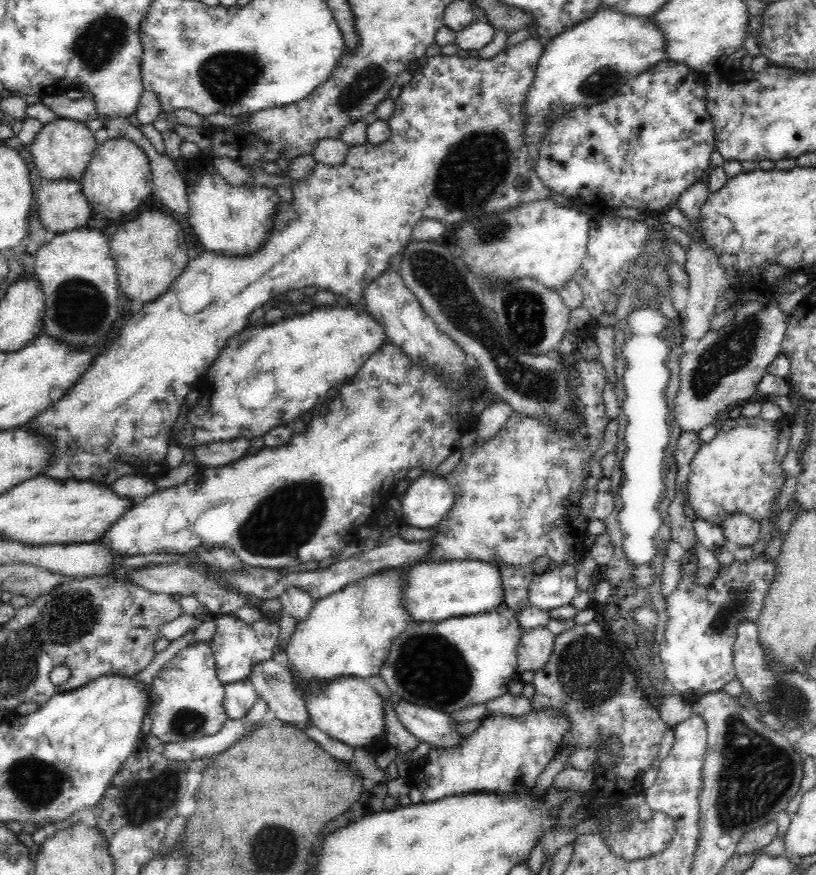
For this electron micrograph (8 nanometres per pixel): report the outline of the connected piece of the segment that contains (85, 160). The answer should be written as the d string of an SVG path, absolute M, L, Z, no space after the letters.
M60 117L44 124L30 145L36 170L38 170L42 180L59 181L60 178L81 180L98 142L87 123Z

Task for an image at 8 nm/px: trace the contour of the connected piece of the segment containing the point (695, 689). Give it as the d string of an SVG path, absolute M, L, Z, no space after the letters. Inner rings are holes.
M765 552L754 554L748 561L735 559L730 564L719 564L720 570L710 584L697 582L697 568L688 574L681 574L674 588L665 591L668 620L660 645L660 658L665 668L667 679L673 684L682 698L689 703L695 703L702 696L718 692L724 684L734 679L733 646L737 639L738 626L742 622L757 622L764 599L775 579L776 560L768 557Z

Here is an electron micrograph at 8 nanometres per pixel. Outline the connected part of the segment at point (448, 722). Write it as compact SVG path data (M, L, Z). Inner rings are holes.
M401 699L395 705L395 712L398 715L400 723L410 732L419 742L426 742L432 744L433 749L448 749L460 745L464 739L456 733L458 724L453 722L450 715L442 711L436 711L425 706L418 706L406 702Z

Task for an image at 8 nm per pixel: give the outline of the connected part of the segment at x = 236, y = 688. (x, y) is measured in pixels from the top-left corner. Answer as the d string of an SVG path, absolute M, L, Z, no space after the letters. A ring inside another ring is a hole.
M250 679L225 685L223 707L228 719L242 719L252 710L257 694Z

